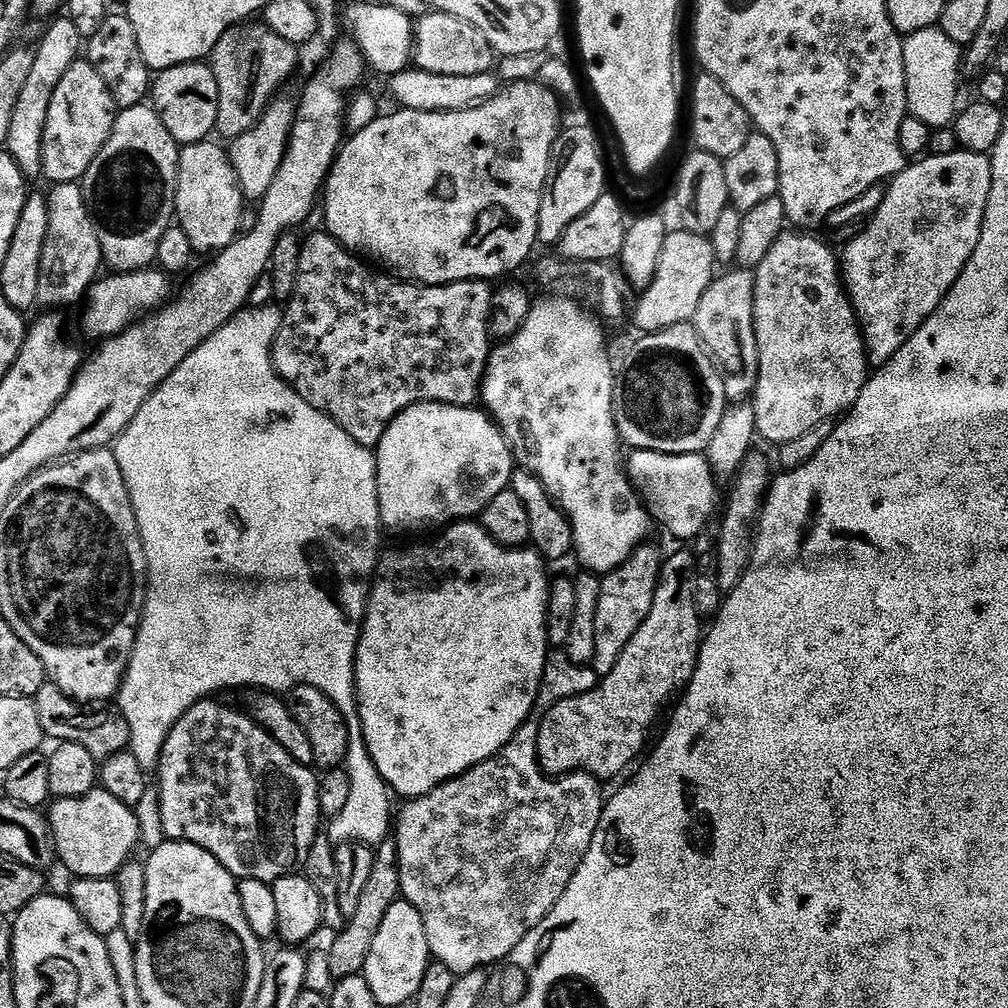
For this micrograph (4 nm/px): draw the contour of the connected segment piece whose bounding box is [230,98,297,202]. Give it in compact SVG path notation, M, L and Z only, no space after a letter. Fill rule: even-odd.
M273 99L262 118L246 134L231 141L230 155L240 189L248 202L263 200L266 190L270 190L270 182L274 182L274 174L278 174L278 166L282 166L282 158L288 152L288 141L292 135L292 124L296 121L297 101Z

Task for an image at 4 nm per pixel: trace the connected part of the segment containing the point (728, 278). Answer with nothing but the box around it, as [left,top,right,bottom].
[694,270,760,401]

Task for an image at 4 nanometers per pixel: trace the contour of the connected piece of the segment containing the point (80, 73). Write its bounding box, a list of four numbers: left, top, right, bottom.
[42,59,117,185]

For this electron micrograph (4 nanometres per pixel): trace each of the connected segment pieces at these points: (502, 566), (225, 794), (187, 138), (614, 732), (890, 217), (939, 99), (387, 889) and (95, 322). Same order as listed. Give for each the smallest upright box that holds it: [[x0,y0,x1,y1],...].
[[356,520,550,798],[158,698,321,884],[150,61,218,144],[536,551,702,782],[842,151,992,366],[903,28,962,130],[326,839,400,980],[80,266,174,342]]

